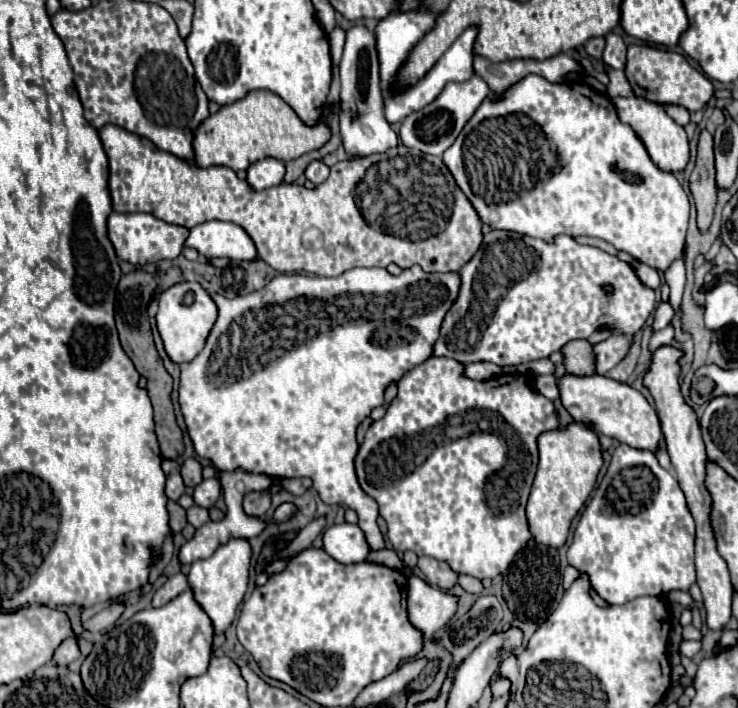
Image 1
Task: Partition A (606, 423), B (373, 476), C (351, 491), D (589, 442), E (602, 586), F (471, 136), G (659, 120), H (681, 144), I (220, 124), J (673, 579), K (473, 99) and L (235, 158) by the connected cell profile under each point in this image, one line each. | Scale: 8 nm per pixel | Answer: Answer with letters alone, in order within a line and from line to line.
A
B
C
D
E J
F
G H
I L
K

